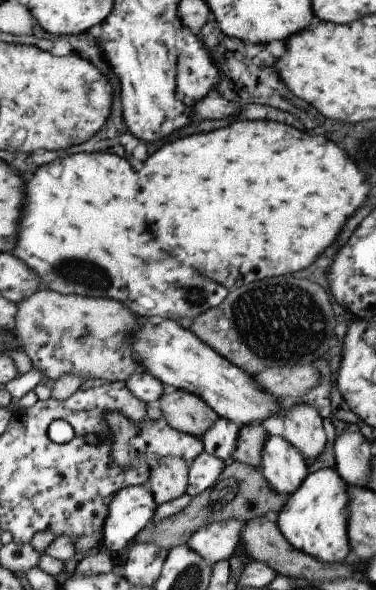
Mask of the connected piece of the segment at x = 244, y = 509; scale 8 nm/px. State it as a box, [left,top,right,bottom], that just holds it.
[133,461,285,551]

